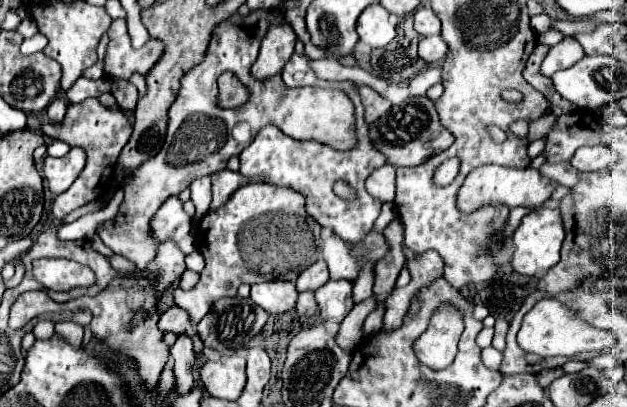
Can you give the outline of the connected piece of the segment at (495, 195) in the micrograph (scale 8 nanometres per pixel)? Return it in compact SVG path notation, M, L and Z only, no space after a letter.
M478 166L474 168L464 184L460 186L458 194L456 194L456 206L458 210L462 210L464 214L474 212L482 206L488 204L504 204L508 208L516 208L516 206L524 206L524 208L538 208L542 206L544 200L548 200L554 192L558 184L548 180L546 176L542 176L538 170L534 168L506 168L506 166Z

